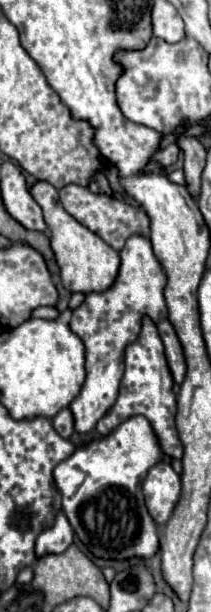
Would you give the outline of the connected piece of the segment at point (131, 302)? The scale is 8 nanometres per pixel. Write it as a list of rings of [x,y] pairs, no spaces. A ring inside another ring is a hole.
[[[131,236],[121,254],[119,274],[113,286],[105,292],[91,292],[85,296],[85,302],[73,310],[71,332],[75,332],[85,344],[85,370],[87,378],[79,396],[69,404],[75,416],[77,432],[95,430],[97,422],[111,410],[117,400],[119,382],[123,376],[123,356],[125,348],[139,338],[143,316],[149,316],[153,324],[159,324],[167,318],[167,306],[163,298],[165,272],[157,262],[151,242],[143,236]]]

